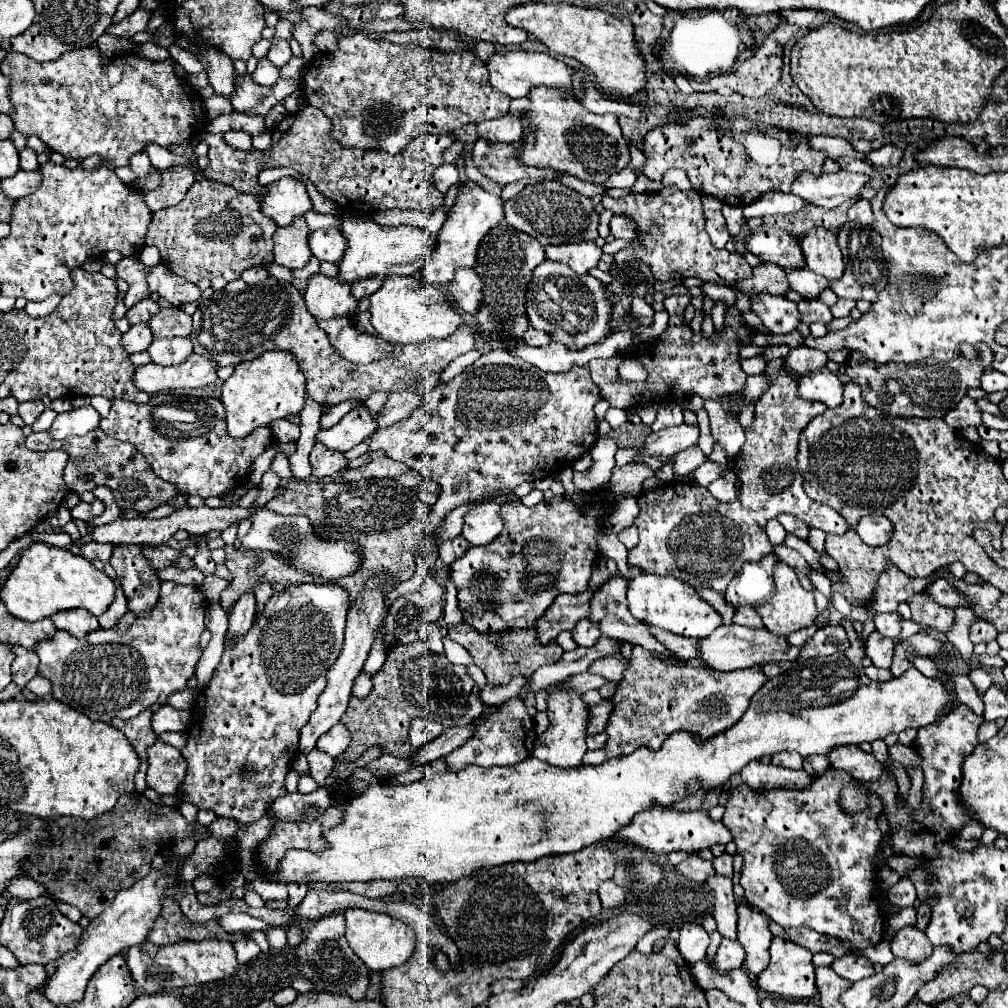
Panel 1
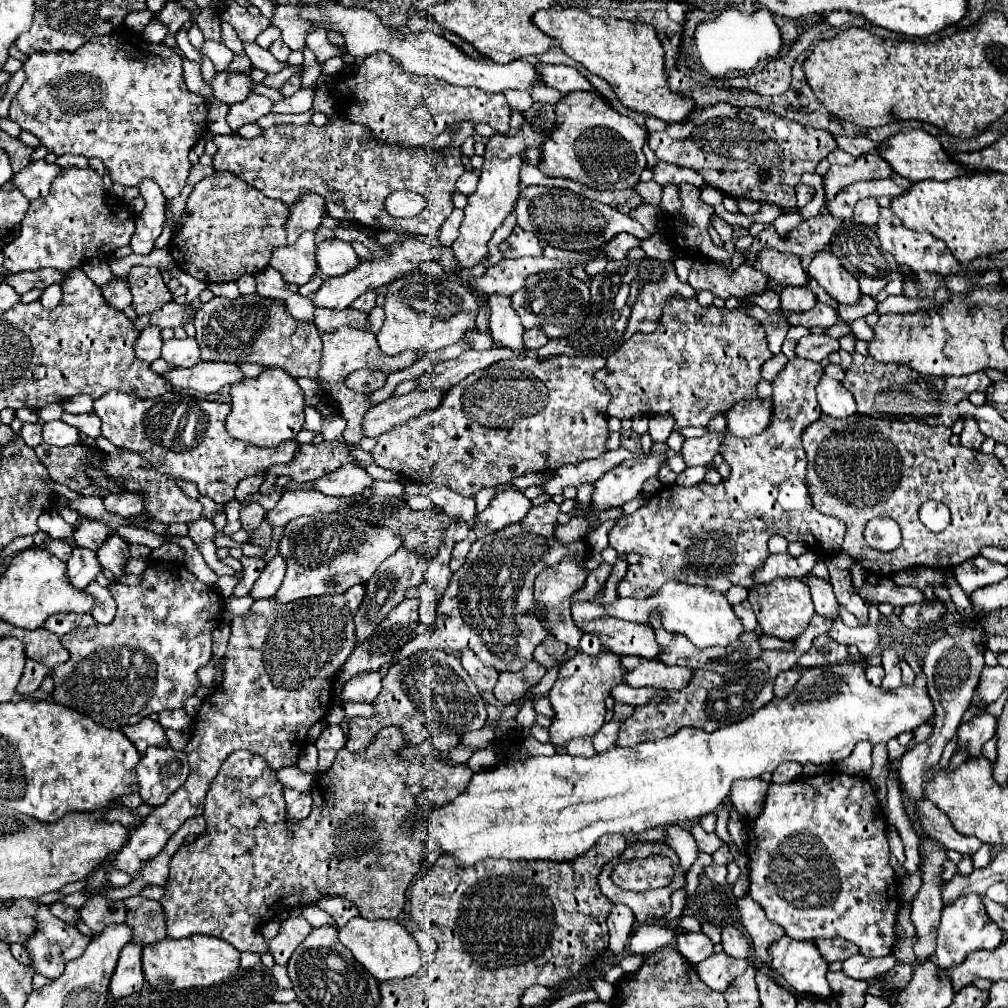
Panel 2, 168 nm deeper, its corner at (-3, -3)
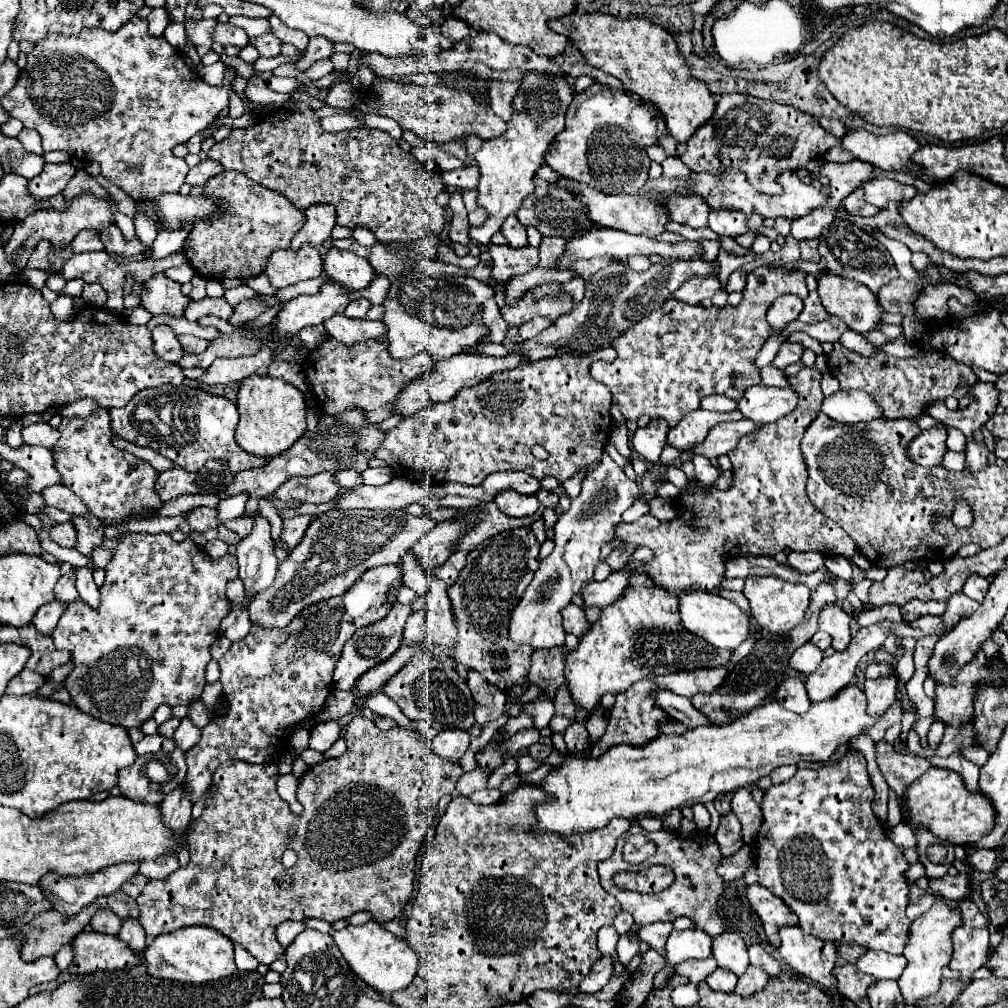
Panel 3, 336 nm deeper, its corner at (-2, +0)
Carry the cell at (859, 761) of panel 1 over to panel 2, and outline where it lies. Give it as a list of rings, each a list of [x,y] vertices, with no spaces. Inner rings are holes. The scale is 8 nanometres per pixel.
[[[920,798],[920,802],[916,802],[916,816],[920,816],[920,824],[928,836],[946,848],[958,850],[960,854],[974,854],[982,846],[982,842],[972,836],[960,836],[952,828],[950,820],[932,802],[928,802],[928,798]]]

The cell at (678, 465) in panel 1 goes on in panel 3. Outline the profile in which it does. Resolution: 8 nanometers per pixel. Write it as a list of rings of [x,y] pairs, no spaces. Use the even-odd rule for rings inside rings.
[[[747,419],[719,423],[717,427],[713,427],[709,431],[707,441],[703,445],[695,447],[693,453],[699,453],[699,455],[709,457],[709,459],[717,459],[721,455],[731,453],[731,449],[735,449],[735,445],[739,443],[739,437],[743,437],[755,429],[759,429],[759,425],[755,425],[753,421],[747,421]]]

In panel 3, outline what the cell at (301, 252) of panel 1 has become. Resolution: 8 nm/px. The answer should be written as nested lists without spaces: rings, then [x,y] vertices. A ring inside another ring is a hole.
[[[305,245],[299,251],[279,249],[271,253],[269,263],[265,267],[265,275],[275,289],[283,289],[305,279],[315,279],[321,273],[323,261],[319,257],[319,251],[311,245]]]

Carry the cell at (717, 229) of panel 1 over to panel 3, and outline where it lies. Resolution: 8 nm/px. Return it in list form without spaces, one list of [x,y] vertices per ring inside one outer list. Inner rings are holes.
[[[711,211],[709,213],[709,227],[717,235],[727,235],[727,237],[737,237],[741,233],[747,233],[747,215],[741,211]]]

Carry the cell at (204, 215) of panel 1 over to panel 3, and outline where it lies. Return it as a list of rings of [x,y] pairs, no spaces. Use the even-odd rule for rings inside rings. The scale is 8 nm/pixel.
[[[225,171],[205,183],[203,195],[221,199],[225,215],[213,221],[195,223],[185,241],[185,253],[203,279],[207,277],[235,277],[249,279],[263,273],[267,259],[277,249],[287,249],[293,235],[303,227],[303,211],[295,209],[291,201],[271,189],[261,187],[243,173]]]

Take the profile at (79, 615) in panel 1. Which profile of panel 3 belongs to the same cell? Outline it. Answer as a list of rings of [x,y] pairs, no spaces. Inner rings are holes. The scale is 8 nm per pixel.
[[[51,601],[51,603],[47,603],[47,605],[43,605],[43,607],[37,609],[35,619],[31,619],[31,623],[35,625],[35,629],[37,629],[41,635],[51,635],[53,629],[57,627],[57,621],[59,621],[59,617],[63,615],[65,607],[67,607],[65,603]]]

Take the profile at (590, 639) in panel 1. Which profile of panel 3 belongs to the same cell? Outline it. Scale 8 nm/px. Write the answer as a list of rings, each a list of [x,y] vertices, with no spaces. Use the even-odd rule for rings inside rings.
[[[603,453],[599,467],[591,469],[591,473],[583,479],[579,497],[571,501],[571,507],[559,515],[553,525],[553,553],[541,561],[525,595],[511,611],[509,639],[515,645],[531,645],[533,649],[563,645],[565,629],[561,625],[561,609],[567,607],[571,597],[581,593],[581,589],[593,579],[593,569],[599,565],[599,551],[603,543],[615,537],[615,525],[621,523],[623,511],[629,509],[637,497],[637,483],[631,481],[607,453]]]

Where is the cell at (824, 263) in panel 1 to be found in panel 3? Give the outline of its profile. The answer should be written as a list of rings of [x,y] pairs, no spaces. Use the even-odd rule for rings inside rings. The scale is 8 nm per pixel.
[[[825,273],[819,279],[817,293],[829,315],[839,317],[859,335],[877,331],[881,327],[885,309],[879,305],[873,291],[857,281]]]

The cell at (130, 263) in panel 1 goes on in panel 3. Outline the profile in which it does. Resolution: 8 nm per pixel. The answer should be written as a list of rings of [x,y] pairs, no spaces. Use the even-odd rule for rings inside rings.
[[[155,275],[149,279],[147,289],[141,295],[141,305],[151,315],[173,315],[183,317],[183,309],[191,303],[187,295],[181,293],[181,285],[165,275]]]

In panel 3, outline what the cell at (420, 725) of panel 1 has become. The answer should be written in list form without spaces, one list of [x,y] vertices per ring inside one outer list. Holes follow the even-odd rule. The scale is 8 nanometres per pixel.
[[[447,729],[439,733],[431,743],[435,755],[451,763],[459,763],[469,749],[469,732],[461,729]]]

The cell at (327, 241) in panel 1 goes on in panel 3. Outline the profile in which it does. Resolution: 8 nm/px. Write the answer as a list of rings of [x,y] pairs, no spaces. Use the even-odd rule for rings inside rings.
[[[329,249],[323,261],[323,271],[329,279],[351,291],[363,291],[375,279],[375,269],[369,261],[365,257],[357,257],[353,251]]]

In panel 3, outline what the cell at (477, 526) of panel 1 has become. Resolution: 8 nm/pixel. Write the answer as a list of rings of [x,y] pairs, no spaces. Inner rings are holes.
[[[515,491],[497,493],[495,503],[509,517],[531,517],[539,509],[537,495],[519,495]]]

